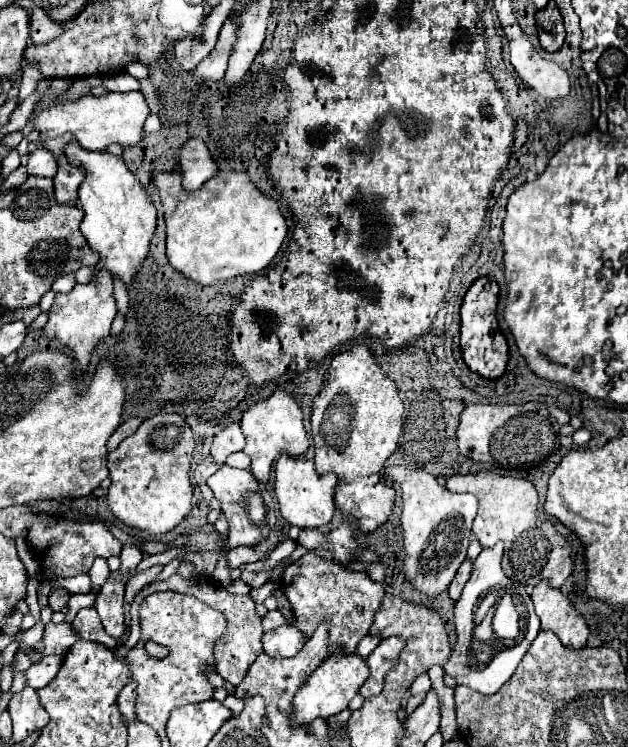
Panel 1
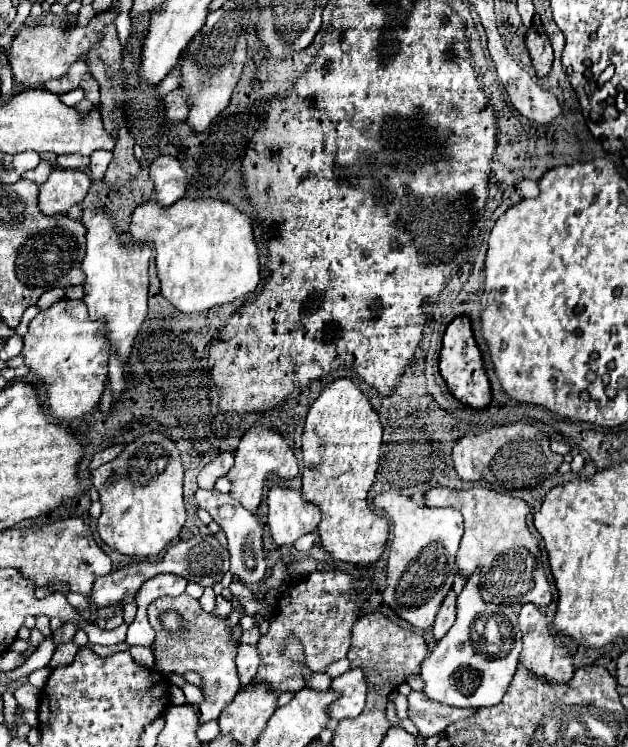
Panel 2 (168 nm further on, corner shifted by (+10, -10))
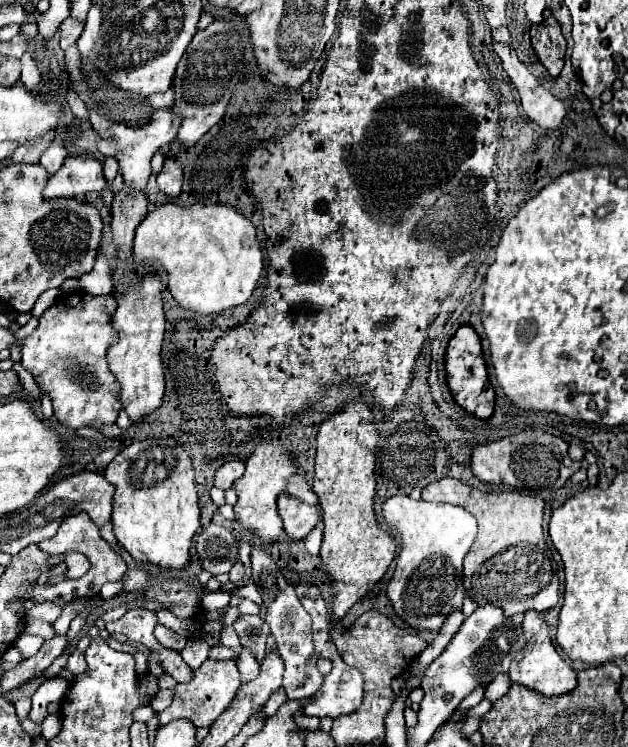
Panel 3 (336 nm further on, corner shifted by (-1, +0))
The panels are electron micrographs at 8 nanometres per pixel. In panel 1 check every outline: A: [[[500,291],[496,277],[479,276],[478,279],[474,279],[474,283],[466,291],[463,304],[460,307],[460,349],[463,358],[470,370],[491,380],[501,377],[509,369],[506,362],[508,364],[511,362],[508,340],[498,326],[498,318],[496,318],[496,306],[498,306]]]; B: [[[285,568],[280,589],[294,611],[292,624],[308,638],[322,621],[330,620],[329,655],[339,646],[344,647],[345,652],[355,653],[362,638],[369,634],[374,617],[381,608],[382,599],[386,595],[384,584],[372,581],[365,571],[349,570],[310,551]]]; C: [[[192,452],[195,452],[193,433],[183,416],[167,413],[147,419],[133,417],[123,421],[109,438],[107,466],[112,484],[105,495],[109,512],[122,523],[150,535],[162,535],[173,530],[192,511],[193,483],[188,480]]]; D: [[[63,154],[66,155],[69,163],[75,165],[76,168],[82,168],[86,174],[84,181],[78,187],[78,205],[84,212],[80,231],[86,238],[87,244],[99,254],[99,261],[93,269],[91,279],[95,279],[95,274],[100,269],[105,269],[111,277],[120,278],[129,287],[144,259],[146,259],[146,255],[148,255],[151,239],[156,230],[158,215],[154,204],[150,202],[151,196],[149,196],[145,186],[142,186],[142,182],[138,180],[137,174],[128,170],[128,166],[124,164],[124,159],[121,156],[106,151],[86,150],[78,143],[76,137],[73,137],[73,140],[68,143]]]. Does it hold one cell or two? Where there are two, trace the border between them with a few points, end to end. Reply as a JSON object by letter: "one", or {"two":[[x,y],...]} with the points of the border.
{"A":"one","B":"one","C":{"two":[[144,419],[131,434],[109,451]]},"D":"one"}

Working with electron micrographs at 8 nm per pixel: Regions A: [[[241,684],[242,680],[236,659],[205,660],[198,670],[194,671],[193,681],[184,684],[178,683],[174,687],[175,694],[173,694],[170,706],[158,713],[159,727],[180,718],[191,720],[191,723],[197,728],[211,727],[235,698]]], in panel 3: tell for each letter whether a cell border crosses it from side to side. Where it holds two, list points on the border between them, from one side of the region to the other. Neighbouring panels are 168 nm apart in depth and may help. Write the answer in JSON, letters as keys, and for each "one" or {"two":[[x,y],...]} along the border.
{"A":"one"}

